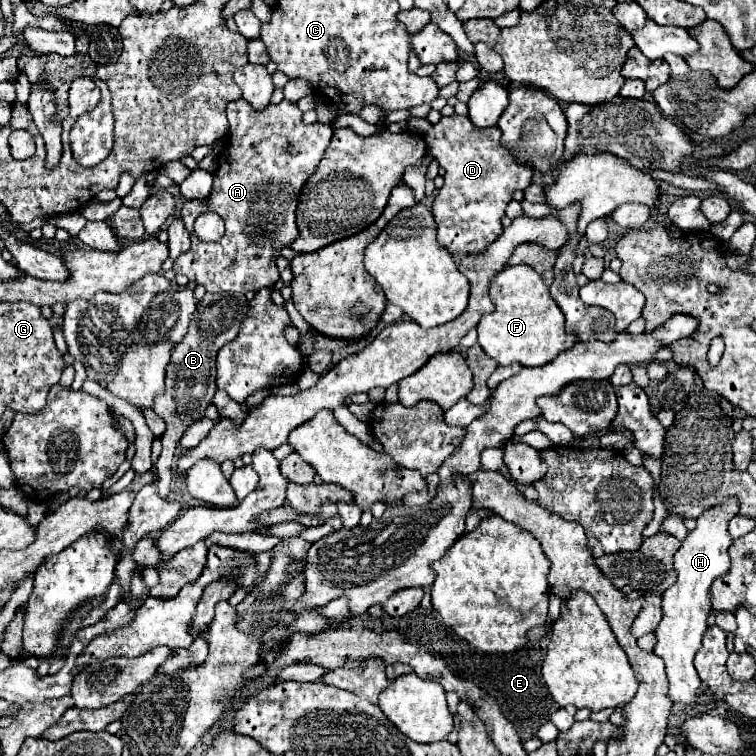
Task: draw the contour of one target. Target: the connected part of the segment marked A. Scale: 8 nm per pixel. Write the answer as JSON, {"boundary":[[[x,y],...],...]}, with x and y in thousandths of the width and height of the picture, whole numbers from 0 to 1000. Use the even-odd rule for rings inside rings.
{"boundary":[[[311,132],[300,138],[300,156],[303,156],[303,185],[295,212],[290,212],[290,222],[282,230],[282,254],[271,265],[247,265],[239,275],[239,291],[253,310],[253,331],[239,336],[231,344],[229,357],[234,362],[245,362],[250,370],[269,376],[274,386],[340,386],[345,381],[361,381],[369,370],[369,360],[364,344],[369,341],[369,331],[382,325],[393,315],[393,296],[390,296],[390,275],[393,275],[393,257],[398,246],[406,241],[409,230],[419,222],[425,212],[440,169],[435,164],[401,164],[398,146],[393,138],[382,132],[372,132],[369,138],[356,138],[348,148],[335,146],[324,132]],[[269,280],[284,280],[298,291],[298,312],[290,320],[266,320],[255,307],[255,294]]]}

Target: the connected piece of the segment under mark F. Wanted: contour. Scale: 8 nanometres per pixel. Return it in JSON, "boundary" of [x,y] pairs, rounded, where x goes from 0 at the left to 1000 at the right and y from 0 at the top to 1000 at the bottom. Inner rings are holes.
{"boundary":[[[702,352],[665,354],[657,365],[652,365],[647,389],[655,410],[634,423],[631,452],[660,484],[673,484],[679,479],[692,484],[718,484],[739,466],[747,466],[761,455],[761,447],[747,439],[747,421],[742,407],[734,402],[726,381]]]}

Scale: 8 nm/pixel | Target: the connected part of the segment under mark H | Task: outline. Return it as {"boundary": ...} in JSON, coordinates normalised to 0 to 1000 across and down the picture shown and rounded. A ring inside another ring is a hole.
{"boundary":[[[964,659],[946,672],[933,675],[922,685],[922,698],[909,706],[901,717],[901,725],[893,733],[893,754],[896,770],[877,783],[877,817],[866,833],[869,852],[864,862],[877,870],[882,897],[885,897],[885,923],[893,931],[917,934],[927,918],[927,897],[917,881],[917,870],[922,860],[930,854],[930,839],[935,833],[935,815],[940,807],[938,796],[938,775],[946,765],[964,754],[964,733],[962,725],[967,720],[967,709],[962,704],[964,688],[975,680],[978,667]]]}

